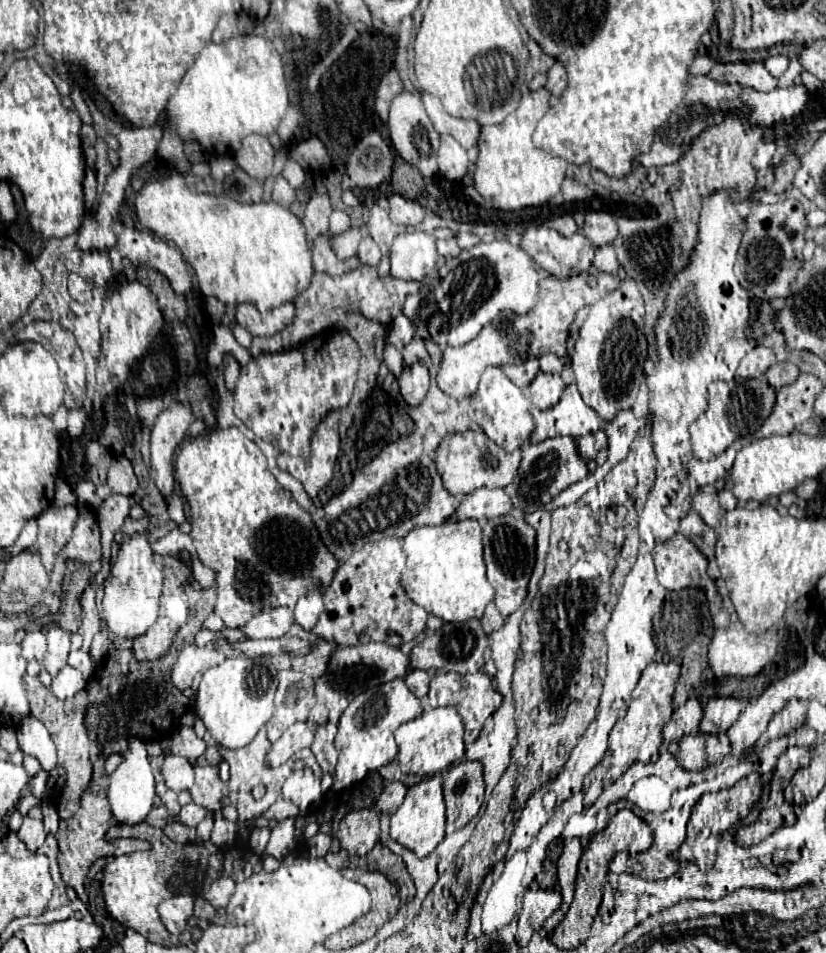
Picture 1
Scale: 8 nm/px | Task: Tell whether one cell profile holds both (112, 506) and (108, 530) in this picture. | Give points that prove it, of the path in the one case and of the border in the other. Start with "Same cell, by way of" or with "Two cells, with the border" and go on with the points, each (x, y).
Same cell, by way of (108, 515)

